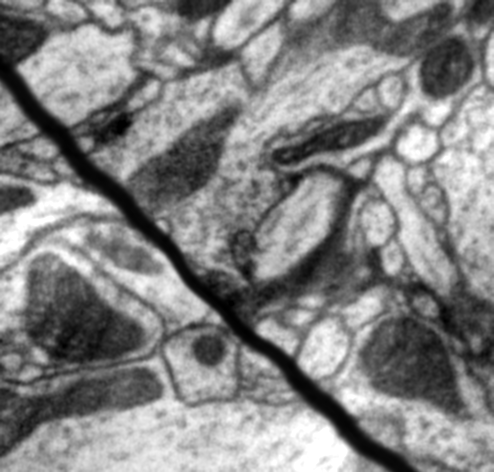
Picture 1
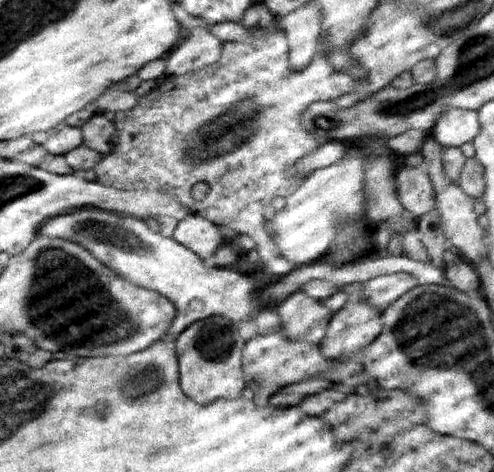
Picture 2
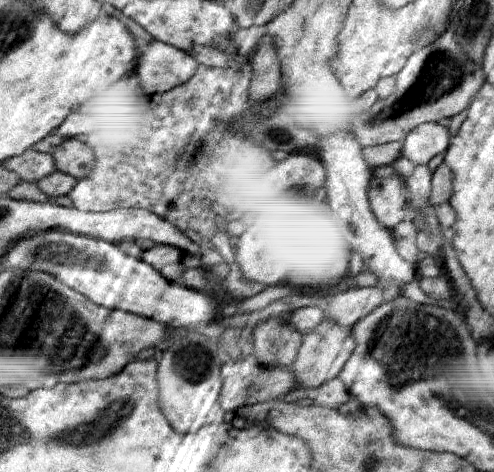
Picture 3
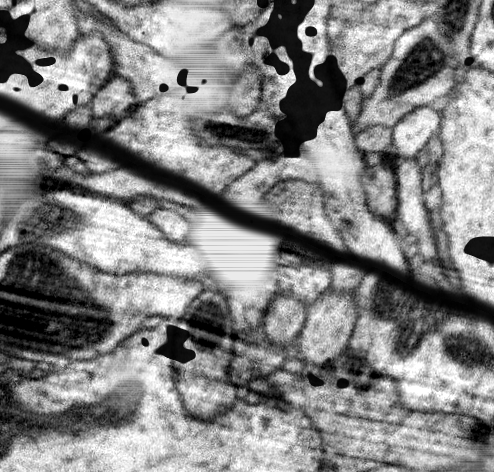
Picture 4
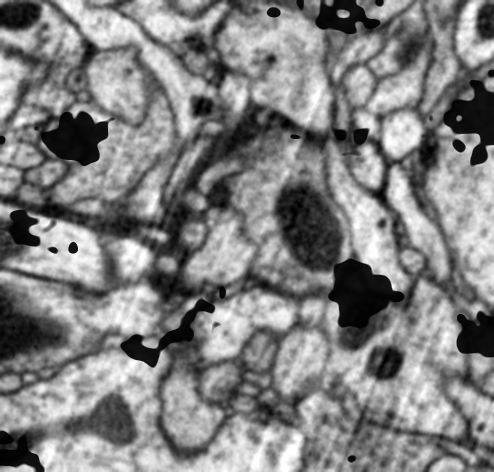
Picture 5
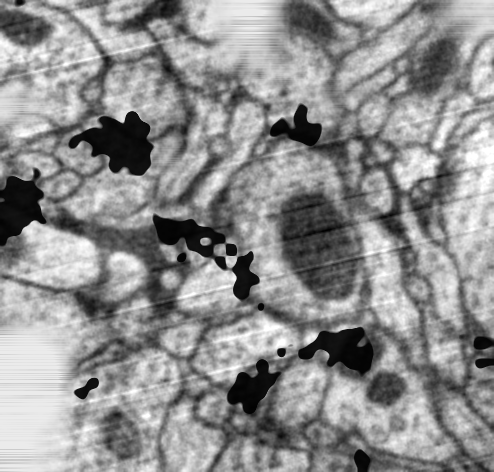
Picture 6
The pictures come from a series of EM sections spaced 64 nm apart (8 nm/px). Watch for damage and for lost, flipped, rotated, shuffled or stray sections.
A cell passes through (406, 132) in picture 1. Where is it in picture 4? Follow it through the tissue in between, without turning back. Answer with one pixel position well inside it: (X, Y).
(415, 130)

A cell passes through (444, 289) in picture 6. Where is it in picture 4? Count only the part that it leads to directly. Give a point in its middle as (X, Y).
(412, 208)

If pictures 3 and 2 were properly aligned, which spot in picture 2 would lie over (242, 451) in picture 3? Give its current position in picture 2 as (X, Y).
(260, 433)

